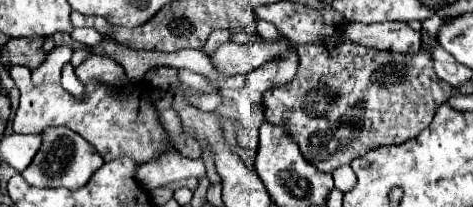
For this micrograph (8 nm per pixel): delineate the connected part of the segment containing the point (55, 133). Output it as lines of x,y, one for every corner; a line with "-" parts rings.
47,127
41,133
41,137
43,137
43,143
37,155
33,157
31,165
21,173
23,179
33,187
65,187
75,191
87,185
91,175
101,167
101,155
79,133
67,127

